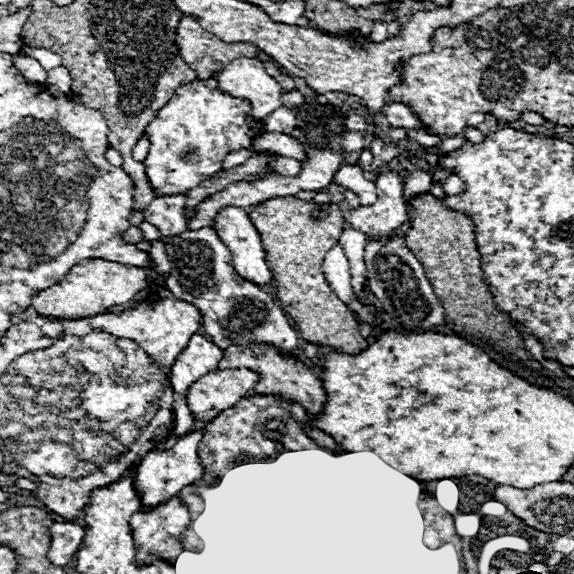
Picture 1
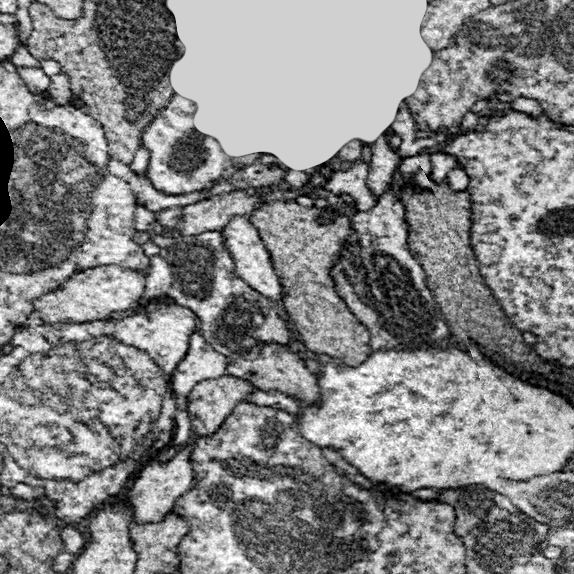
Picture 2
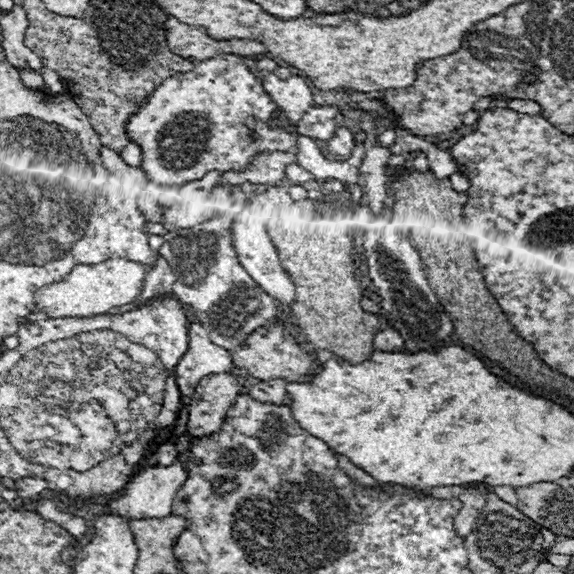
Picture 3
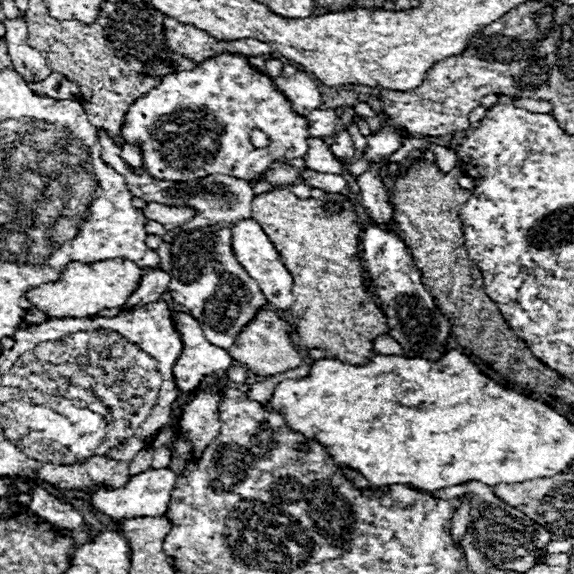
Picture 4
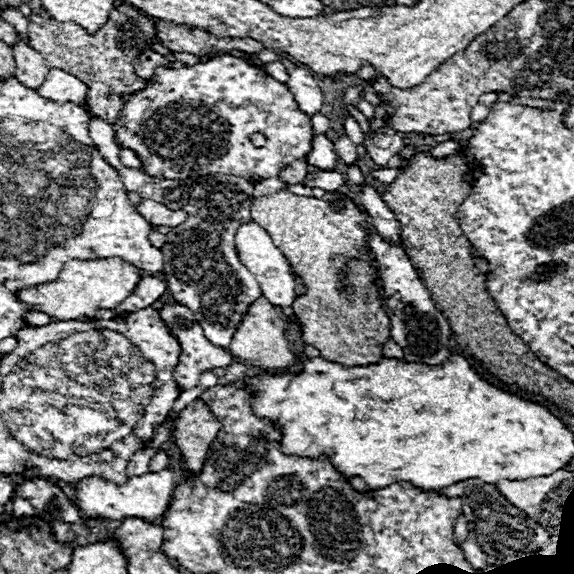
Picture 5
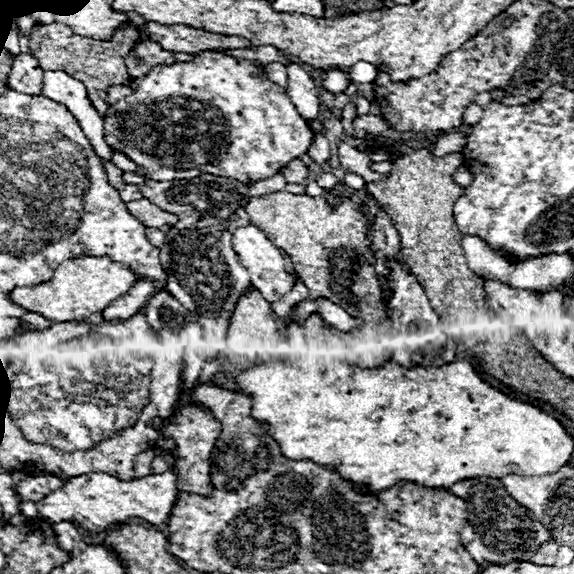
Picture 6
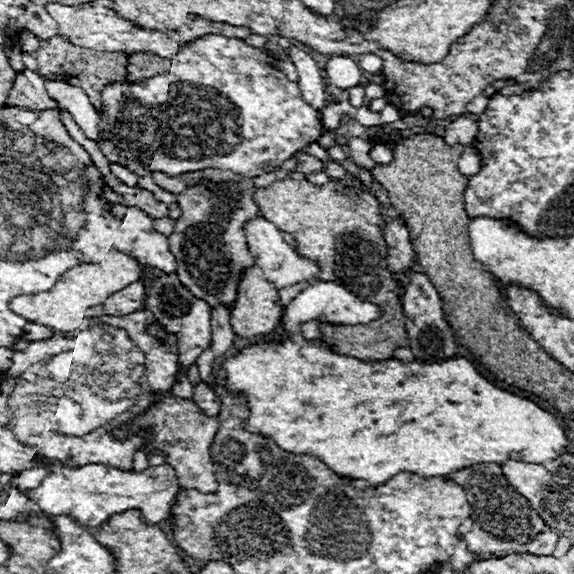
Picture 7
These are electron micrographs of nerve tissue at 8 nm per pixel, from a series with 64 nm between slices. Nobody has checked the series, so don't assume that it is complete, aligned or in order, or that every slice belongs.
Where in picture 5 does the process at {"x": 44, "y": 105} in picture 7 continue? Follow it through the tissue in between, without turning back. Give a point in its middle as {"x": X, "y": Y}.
{"x": 31, "y": 68}

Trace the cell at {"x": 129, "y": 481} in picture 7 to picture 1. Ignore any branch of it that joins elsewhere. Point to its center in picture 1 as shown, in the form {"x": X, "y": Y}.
{"x": 160, "y": 476}

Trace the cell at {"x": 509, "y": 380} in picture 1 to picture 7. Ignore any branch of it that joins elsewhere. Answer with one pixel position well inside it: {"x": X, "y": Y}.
{"x": 367, "y": 421}

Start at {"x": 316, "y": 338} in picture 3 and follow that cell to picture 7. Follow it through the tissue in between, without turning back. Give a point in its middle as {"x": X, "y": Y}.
{"x": 340, "y": 228}

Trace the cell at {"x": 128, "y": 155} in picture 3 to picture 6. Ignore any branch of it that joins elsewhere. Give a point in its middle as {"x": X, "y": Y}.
{"x": 123, "y": 162}

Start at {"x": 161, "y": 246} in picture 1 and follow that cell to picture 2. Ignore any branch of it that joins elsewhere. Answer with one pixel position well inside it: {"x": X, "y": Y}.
{"x": 160, "y": 279}

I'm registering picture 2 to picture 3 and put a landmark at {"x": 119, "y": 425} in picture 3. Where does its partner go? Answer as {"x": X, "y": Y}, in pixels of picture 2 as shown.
{"x": 117, "y": 431}

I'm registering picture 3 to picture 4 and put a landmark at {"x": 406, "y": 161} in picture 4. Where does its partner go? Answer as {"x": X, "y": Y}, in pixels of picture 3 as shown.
{"x": 402, "y": 160}

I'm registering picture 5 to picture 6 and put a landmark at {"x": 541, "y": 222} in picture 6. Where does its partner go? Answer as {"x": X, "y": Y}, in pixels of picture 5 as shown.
{"x": 545, "y": 222}

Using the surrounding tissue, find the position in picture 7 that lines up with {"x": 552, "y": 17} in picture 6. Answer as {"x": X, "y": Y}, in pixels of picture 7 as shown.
{"x": 559, "y": 7}

